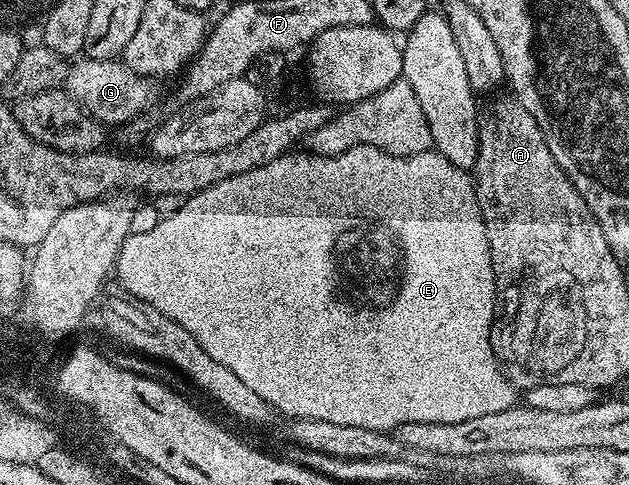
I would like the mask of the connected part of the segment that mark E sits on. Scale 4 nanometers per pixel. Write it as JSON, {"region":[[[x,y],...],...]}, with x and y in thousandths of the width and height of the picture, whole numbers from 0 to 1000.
{"region":[[[593,301],[560,303],[555,311],[536,324],[510,324],[506,318],[490,311],[461,311],[450,324],[437,326],[431,336],[412,344],[405,353],[393,353],[386,361],[374,361],[367,369],[355,369],[355,377],[342,377],[323,394],[308,398],[305,406],[289,412],[288,421],[277,429],[275,437],[261,441],[254,449],[251,464],[243,464],[238,472],[231,472],[226,480],[211,476],[192,505],[183,544],[183,571],[192,577],[192,588],[200,606],[227,623],[231,629],[245,629],[266,658],[278,658],[285,674],[297,674],[304,691],[335,732],[335,740],[343,740],[355,748],[355,757],[364,759],[372,773],[380,773],[412,823],[426,831],[429,845],[455,852],[459,864],[474,860],[493,860],[494,864],[520,864],[520,872],[552,872],[556,880],[583,880],[585,885],[604,885],[607,889],[623,889],[641,872],[736,872],[736,864],[762,864],[762,856],[781,856],[781,847],[806,847],[819,833],[816,819],[817,788],[806,775],[804,763],[793,751],[789,732],[784,728],[784,711],[777,703],[777,676],[784,672],[784,647],[790,625],[790,586],[784,565],[784,544],[781,542],[781,518],[774,509],[774,476],[762,435],[758,416],[758,394],[755,375],[744,355],[730,344],[723,344],[704,320],[692,311],[680,311],[672,318],[653,320],[652,324],[630,324],[628,320],[610,315]]]}

